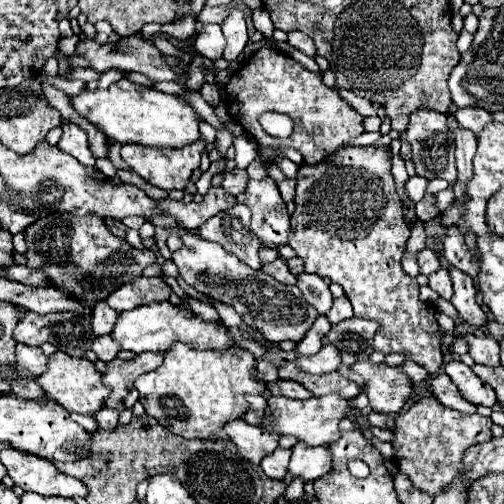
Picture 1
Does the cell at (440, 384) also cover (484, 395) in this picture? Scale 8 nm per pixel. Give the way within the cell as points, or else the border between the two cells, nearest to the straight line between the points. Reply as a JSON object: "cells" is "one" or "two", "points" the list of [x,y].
{"cells":"two","points":[[445,373],[452,382],[456,383],[462,396],[465,396],[466,400],[477,406]]}

